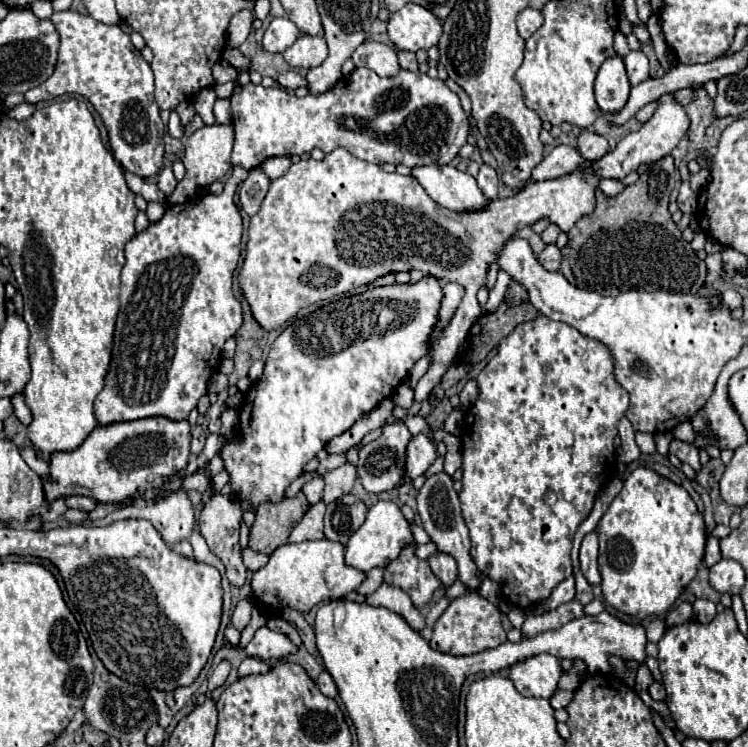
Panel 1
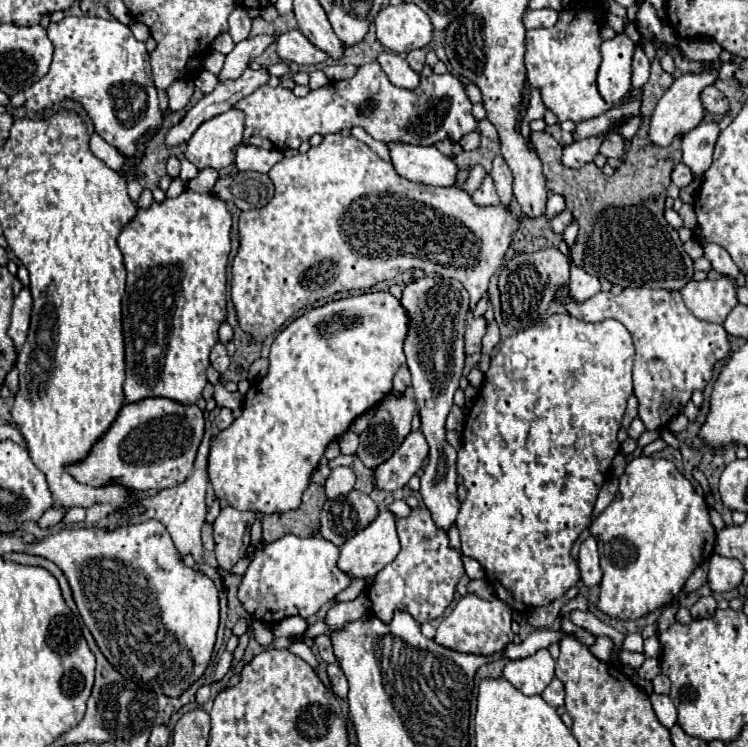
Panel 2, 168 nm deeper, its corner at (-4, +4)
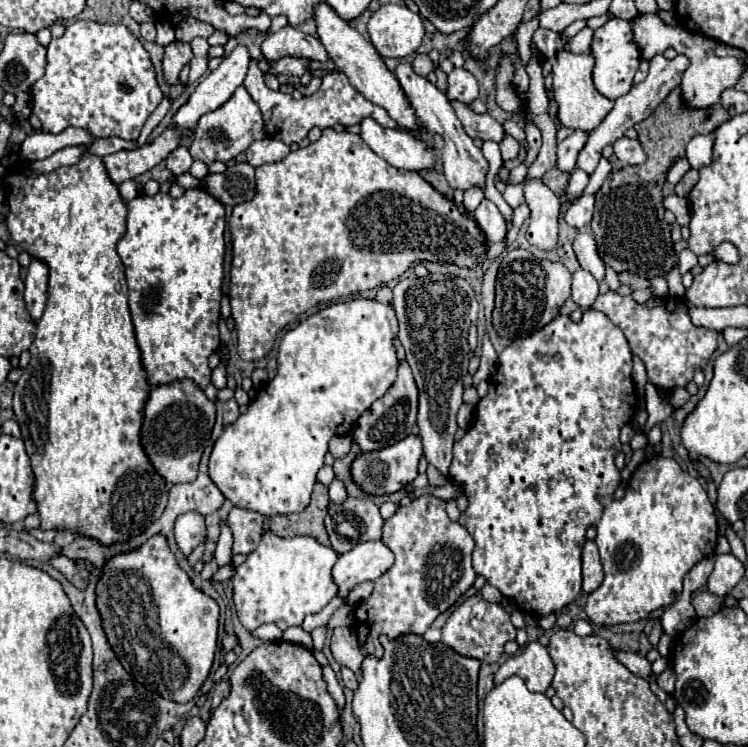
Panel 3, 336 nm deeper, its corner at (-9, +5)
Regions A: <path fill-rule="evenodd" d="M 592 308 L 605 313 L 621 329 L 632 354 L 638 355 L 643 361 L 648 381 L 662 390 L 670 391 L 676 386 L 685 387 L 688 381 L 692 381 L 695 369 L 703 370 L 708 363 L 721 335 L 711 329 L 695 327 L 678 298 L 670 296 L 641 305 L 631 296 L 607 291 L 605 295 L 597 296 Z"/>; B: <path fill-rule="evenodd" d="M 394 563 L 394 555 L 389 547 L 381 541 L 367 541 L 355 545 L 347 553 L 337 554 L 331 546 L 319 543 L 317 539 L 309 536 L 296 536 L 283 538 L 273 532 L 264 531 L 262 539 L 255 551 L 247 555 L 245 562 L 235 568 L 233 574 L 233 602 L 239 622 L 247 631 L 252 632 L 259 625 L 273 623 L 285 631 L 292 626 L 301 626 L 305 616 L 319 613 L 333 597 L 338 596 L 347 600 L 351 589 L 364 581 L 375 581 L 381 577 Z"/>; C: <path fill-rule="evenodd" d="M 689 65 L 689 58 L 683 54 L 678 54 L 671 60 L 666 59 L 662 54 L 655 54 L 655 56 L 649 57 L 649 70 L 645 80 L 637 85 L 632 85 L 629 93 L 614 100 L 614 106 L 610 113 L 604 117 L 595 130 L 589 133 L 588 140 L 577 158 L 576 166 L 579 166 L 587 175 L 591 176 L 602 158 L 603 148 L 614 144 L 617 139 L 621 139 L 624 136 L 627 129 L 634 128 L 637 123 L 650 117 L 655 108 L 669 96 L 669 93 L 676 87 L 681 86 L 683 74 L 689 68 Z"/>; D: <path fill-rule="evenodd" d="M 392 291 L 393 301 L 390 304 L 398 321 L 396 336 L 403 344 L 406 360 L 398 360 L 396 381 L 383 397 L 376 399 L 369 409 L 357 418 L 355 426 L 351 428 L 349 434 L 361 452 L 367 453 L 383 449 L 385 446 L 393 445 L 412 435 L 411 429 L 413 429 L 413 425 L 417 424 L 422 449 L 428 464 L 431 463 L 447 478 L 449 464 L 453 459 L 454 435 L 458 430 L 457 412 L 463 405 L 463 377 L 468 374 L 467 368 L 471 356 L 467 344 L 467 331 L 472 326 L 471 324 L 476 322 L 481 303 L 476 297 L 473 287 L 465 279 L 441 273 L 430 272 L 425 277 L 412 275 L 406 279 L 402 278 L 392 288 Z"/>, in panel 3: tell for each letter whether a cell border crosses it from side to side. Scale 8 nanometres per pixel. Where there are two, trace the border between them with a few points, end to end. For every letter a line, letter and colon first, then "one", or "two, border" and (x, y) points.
A: one
B: two, border (338, 554), (330, 572), (332, 581), (336, 586), (337, 595)
C: one
D: two, border (406, 360), (417, 387), (416, 423)

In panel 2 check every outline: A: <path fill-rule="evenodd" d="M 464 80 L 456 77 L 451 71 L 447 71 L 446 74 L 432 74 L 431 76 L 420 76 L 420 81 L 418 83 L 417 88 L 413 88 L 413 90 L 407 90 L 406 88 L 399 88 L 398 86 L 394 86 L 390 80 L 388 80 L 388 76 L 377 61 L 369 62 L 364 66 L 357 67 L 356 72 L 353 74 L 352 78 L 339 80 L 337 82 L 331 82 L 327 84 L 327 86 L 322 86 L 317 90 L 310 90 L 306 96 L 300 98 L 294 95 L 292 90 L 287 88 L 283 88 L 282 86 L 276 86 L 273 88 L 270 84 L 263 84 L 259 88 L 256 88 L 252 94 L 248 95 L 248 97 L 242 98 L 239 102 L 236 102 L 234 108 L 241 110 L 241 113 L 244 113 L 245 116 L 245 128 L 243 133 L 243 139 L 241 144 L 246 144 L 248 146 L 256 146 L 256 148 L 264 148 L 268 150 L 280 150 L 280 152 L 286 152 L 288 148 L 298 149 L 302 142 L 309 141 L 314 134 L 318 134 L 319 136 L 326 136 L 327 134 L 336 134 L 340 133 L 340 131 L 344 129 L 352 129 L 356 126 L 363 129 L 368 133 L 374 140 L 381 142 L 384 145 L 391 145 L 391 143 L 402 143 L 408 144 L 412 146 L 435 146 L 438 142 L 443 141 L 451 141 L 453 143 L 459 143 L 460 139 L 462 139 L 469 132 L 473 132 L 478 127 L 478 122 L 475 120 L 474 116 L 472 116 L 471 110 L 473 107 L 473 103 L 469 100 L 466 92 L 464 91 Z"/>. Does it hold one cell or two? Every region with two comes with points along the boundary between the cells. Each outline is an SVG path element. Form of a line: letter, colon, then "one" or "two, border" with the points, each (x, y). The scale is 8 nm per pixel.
A: one

